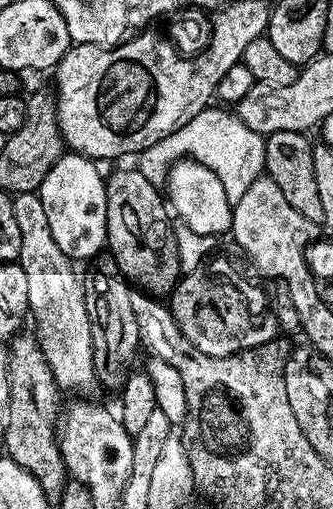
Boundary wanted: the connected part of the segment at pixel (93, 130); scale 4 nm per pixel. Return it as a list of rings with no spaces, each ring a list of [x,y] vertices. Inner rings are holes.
[[[73,45],[61,57],[61,62],[55,66],[57,73],[57,89],[55,88],[55,100],[57,102],[57,122],[61,128],[61,137],[64,139],[66,146],[72,152],[79,153],[83,157],[88,157],[98,163],[109,161],[112,157],[125,157],[128,153],[139,155],[150,145],[159,143],[167,139],[183,123],[191,123],[199,111],[203,111],[210,101],[205,95],[199,95],[193,105],[189,107],[177,107],[175,111],[161,111],[155,115],[149,115],[148,122],[144,119],[135,119],[135,127],[127,135],[113,135],[101,121],[99,121],[99,83],[101,77],[105,77],[105,71],[109,67],[109,47],[102,48],[99,45]]]

